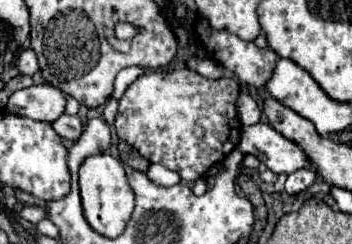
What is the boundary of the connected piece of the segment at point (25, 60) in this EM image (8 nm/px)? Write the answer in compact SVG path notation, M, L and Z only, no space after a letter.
M24 50L24 52L20 54L20 60L18 60L16 66L18 66L18 72L20 72L20 74L28 74L28 76L36 74L36 72L38 72L36 54L34 54L32 50Z

